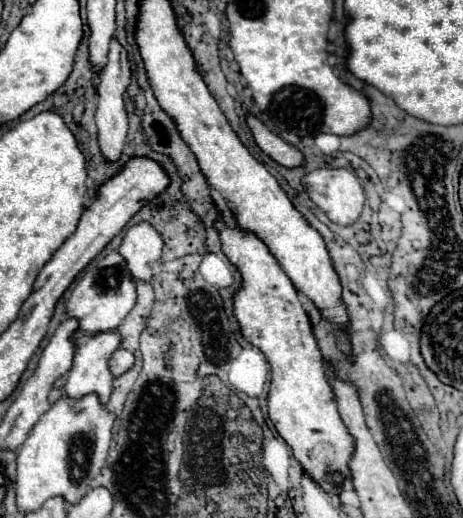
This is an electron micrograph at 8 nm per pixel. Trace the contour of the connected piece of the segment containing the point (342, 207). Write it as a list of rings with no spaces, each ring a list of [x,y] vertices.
[[[318,168],[308,172],[302,178],[302,184],[306,188],[306,194],[310,196],[310,200],[336,224],[348,226],[352,222],[358,220],[362,206],[364,206],[364,190],[358,182],[358,178],[346,170],[346,168]]]

